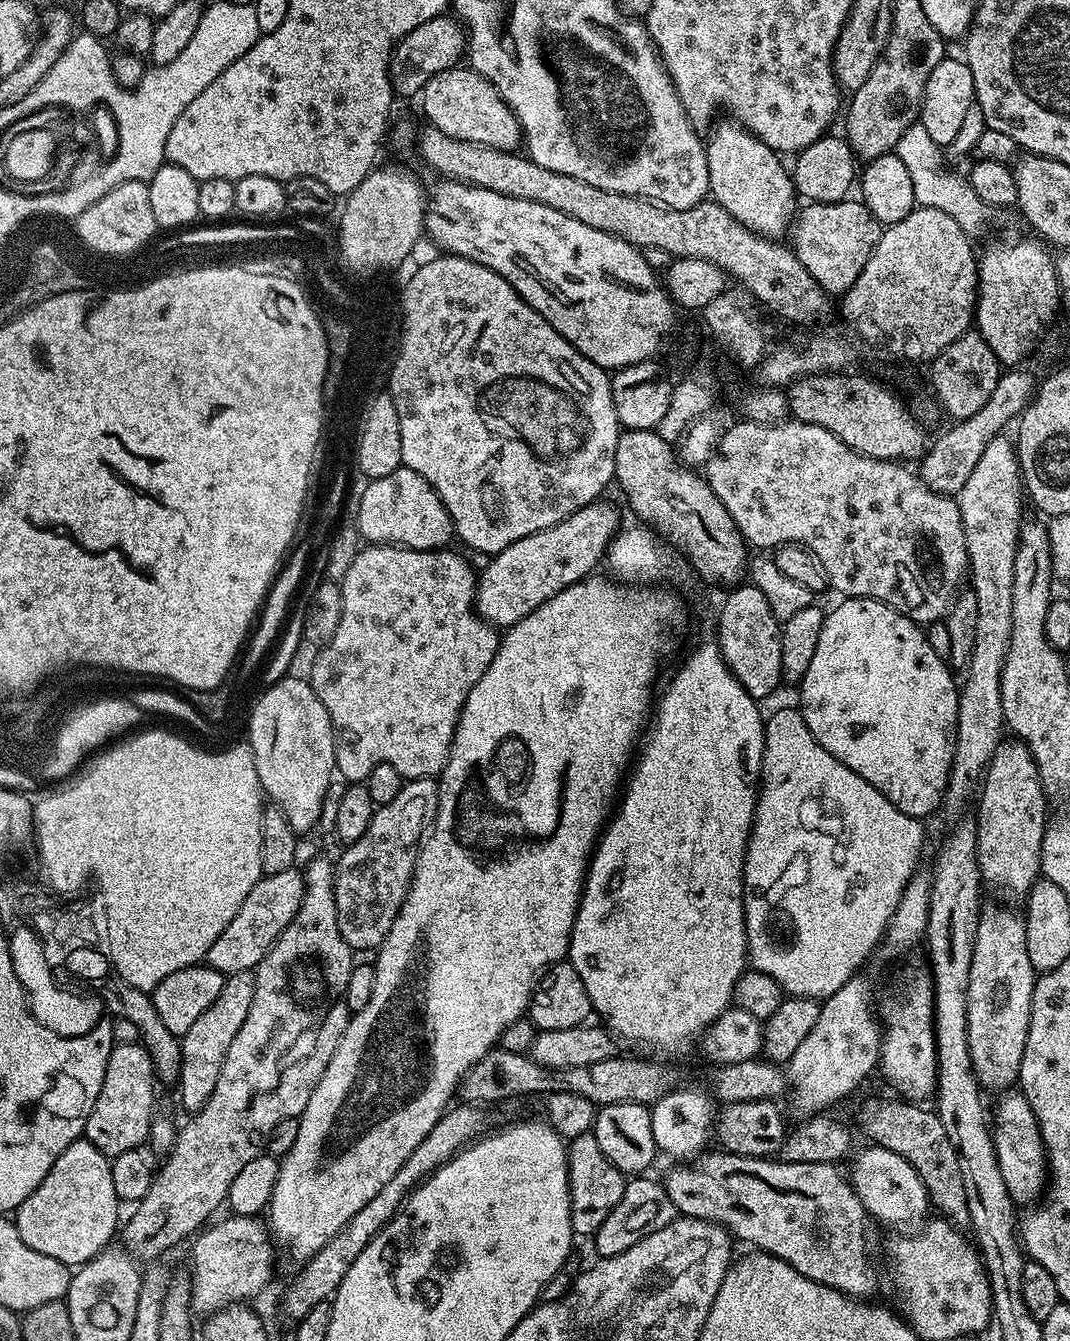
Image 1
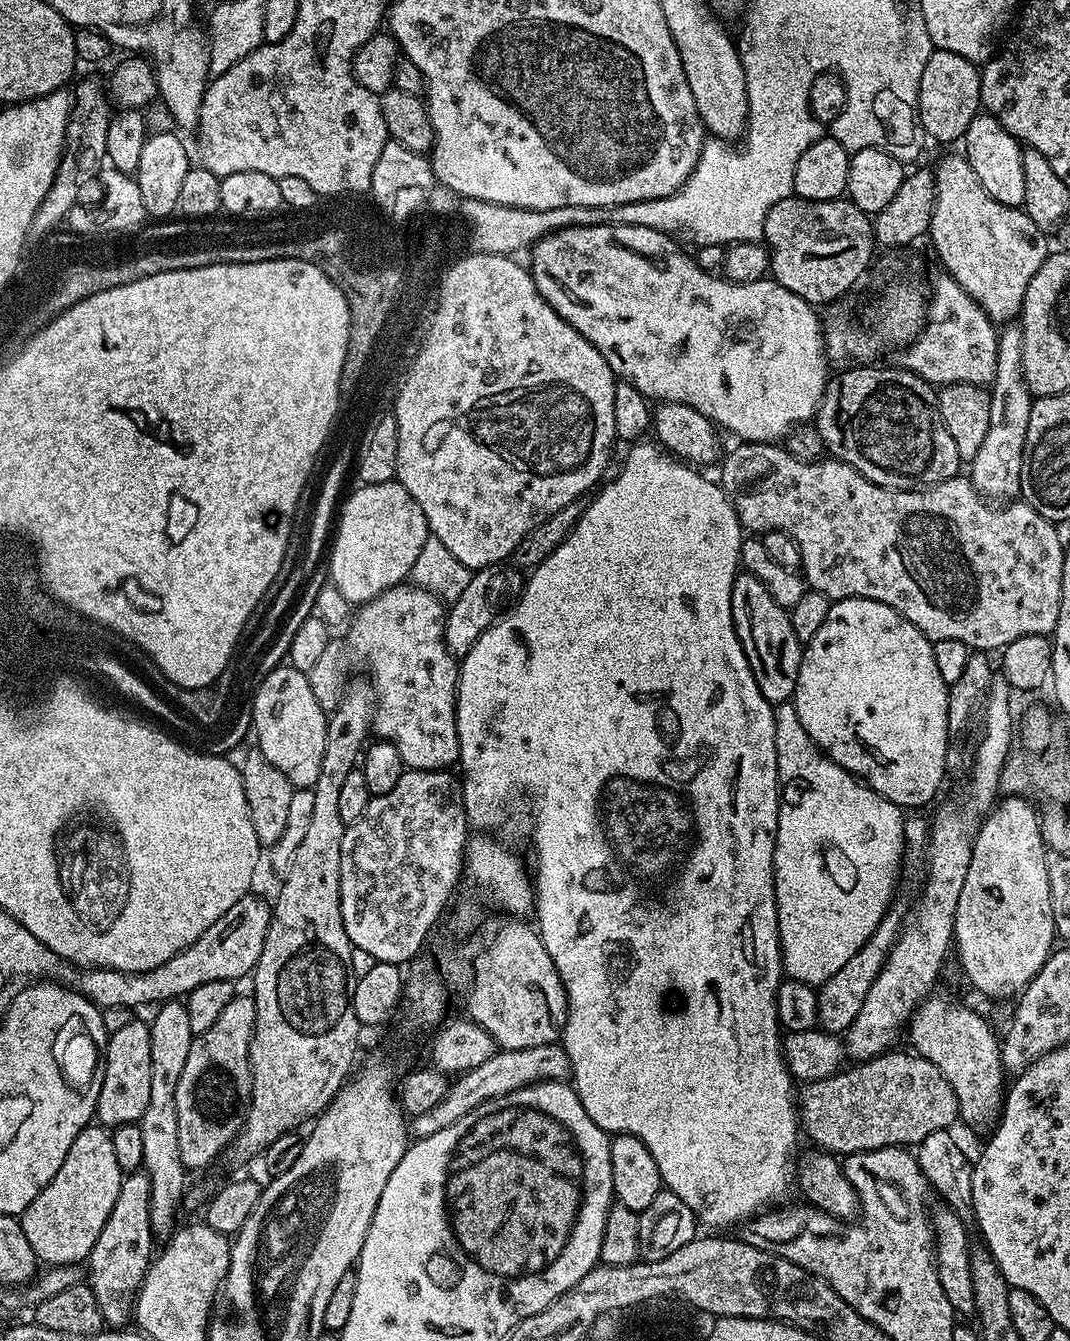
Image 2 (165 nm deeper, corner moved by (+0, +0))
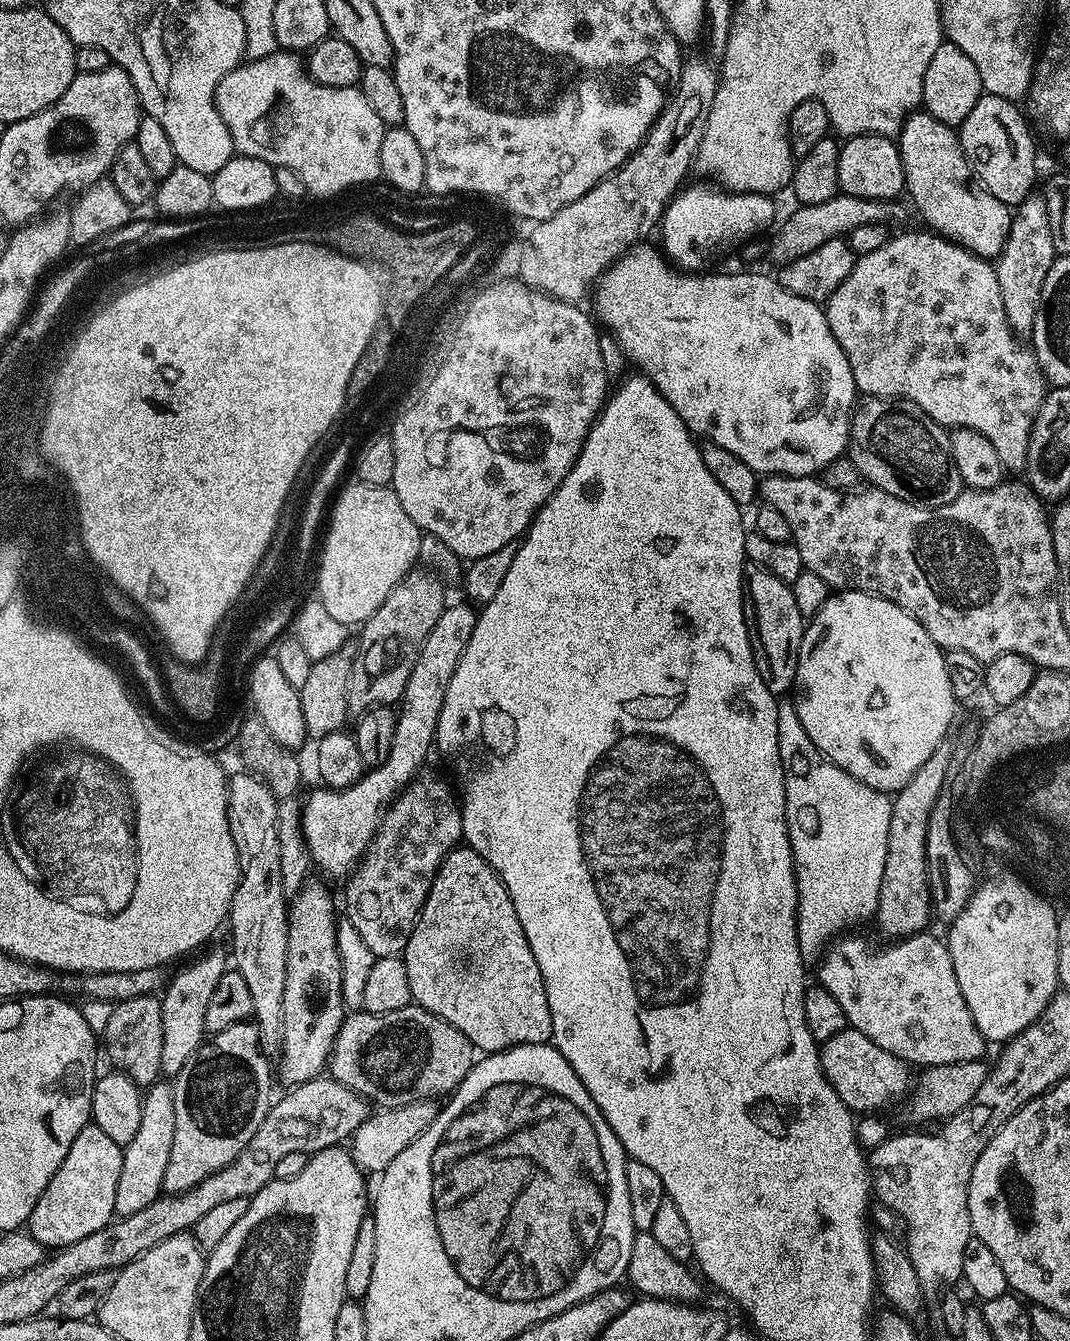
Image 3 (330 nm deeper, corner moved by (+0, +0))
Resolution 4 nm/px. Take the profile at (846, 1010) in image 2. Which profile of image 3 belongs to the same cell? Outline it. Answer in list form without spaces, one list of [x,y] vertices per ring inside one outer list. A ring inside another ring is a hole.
[[[941,746],[922,762],[922,766],[902,786],[899,792],[895,793],[890,804],[888,814],[888,837],[886,838],[886,866],[880,871],[880,893],[878,894],[878,906],[874,913],[874,924],[880,927],[880,932],[884,938],[903,938],[905,936],[915,936],[917,932],[925,931],[929,926],[928,919],[933,919],[932,895],[928,885],[928,875],[926,874],[926,830],[930,822],[932,807],[936,805],[936,799],[942,795],[946,788],[946,781],[949,779],[948,759],[952,752],[948,746]]]

